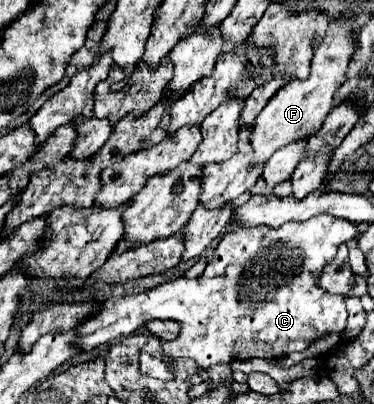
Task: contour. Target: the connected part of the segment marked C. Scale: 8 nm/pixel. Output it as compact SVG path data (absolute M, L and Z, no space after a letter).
M319 214L305 222L287 222L279 228L237 228L235 232L229 232L221 238L213 258L207 264L207 270L199 278L177 278L137 296L119 296L103 302L101 312L79 326L81 350L91 352L105 342L129 336L133 330L153 318L175 320L181 324L179 336L175 340L162 341L164 354L172 358L195 360L197 366L205 370L211 368L211 364L249 358L277 360L283 354L305 350L317 338L331 332L343 332L347 326L345 296L325 292L317 286L317 280L321 268L335 258L337 246L353 240L357 232L357 224L329 214Z

